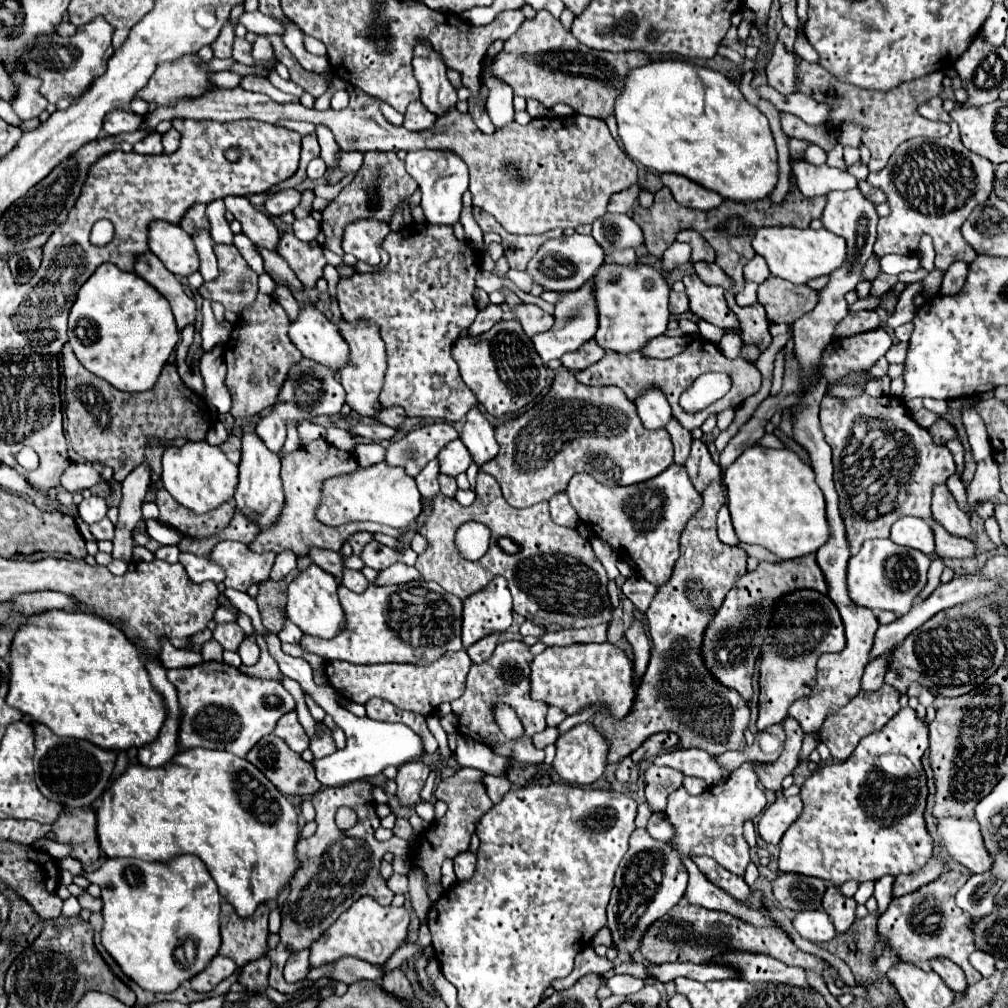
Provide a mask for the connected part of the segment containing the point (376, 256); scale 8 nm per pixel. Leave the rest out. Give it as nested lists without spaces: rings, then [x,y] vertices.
[[[364,218],[356,220],[350,226],[344,228],[342,236],[342,248],[346,254],[356,256],[358,260],[364,260],[372,266],[380,264],[380,252],[378,246],[390,232],[390,226],[386,222],[374,220],[374,218]]]

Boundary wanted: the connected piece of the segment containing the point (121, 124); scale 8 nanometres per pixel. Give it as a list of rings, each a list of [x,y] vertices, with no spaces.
[[[114,108],[104,116],[104,132],[108,136],[118,136],[124,132],[136,132],[142,122],[144,122],[142,116]]]

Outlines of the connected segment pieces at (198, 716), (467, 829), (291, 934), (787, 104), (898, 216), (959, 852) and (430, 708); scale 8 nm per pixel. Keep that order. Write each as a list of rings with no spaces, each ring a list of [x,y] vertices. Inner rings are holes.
[[[202,662],[198,666],[168,670],[168,680],[178,690],[180,704],[180,730],[178,750],[210,748],[226,750],[234,756],[246,758],[252,746],[270,734],[278,718],[296,708],[290,692],[272,680],[252,678],[234,666],[222,662]]]
[[[460,768],[458,772],[448,778],[444,778],[434,792],[437,800],[444,800],[448,804],[448,812],[444,818],[432,822],[414,842],[412,854],[410,854],[410,866],[412,870],[420,870],[426,876],[426,894],[430,902],[434,904],[442,892],[438,892],[438,880],[440,880],[440,866],[446,858],[454,858],[460,852],[466,852],[470,846],[470,838],[474,834],[476,822],[482,814],[486,814],[492,808],[492,802],[486,796],[486,790],[480,782],[482,772],[474,768]]]
[[[356,780],[336,788],[322,788],[314,794],[312,802],[316,808],[316,824],[318,830],[314,836],[298,842],[298,858],[302,866],[290,884],[290,894],[282,906],[282,928],[280,928],[280,944],[276,950],[268,950],[268,958],[272,960],[270,970],[270,986],[278,992],[292,994],[296,990],[312,988],[312,982],[304,984],[286,984],[282,970],[288,958],[294,952],[310,948],[316,938],[324,934],[324,930],[358,898],[372,896],[378,904],[388,906],[394,898],[394,892],[386,886],[386,880],[380,876],[380,862],[386,852],[408,850],[408,842],[402,838],[392,838],[388,842],[378,842],[374,838],[374,830],[380,826],[380,818],[374,812],[374,784],[366,780]],[[340,806],[348,806],[358,810],[358,824],[354,830],[340,830],[334,822],[334,814]]]
[[[760,86],[760,88],[756,88],[756,92],[760,96],[764,96],[766,100],[770,100],[780,112],[796,114],[806,124],[824,124],[824,122],[828,122],[830,106],[824,104],[824,102],[816,102],[814,98],[810,98],[806,94],[784,96],[784,94],[776,92],[772,86]]]
[[[930,98],[918,112],[924,118],[948,122],[952,132],[946,138],[924,140],[914,138],[906,140],[898,150],[890,156],[890,162],[878,170],[868,174],[868,182],[886,192],[892,214],[880,218],[878,222],[878,240],[874,244],[874,254],[878,258],[886,254],[912,254],[918,248],[920,236],[928,234],[934,240],[936,250],[936,270],[946,272],[950,264],[962,260],[966,264],[976,260],[976,252],[968,246],[968,242],[960,234],[960,226],[966,222],[970,212],[988,200],[994,184],[994,164],[986,158],[970,152],[958,132],[958,124],[950,118],[942,108],[942,98]]]
[[[938,820],[938,834],[942,836],[942,846],[948,850],[948,854],[972,874],[988,872],[994,866],[994,858],[984,846],[980,824],[976,820]]]
[[[464,650],[444,654],[438,662],[430,666],[406,666],[406,664],[372,664],[356,666],[344,660],[326,662],[326,680],[328,684],[346,700],[402,700],[402,710],[414,710],[422,716],[434,714],[442,702],[452,702],[462,696],[466,686],[466,674],[472,662]]]

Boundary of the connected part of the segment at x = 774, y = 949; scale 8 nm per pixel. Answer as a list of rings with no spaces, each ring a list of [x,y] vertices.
[[[678,904],[670,910],[670,914],[666,914],[666,918],[660,918],[658,922],[654,922],[654,926],[650,926],[650,930],[646,932],[646,938],[642,940],[640,952],[652,964],[666,964],[666,962],[702,964],[702,962],[710,960],[714,954],[724,952],[728,948],[758,950],[762,954],[770,954],[772,958],[776,958],[784,964],[814,970],[816,974],[822,974],[822,966],[828,966],[828,962],[820,960],[818,956],[798,950],[794,946],[794,942],[774,922],[770,922],[768,928],[756,928],[730,914],[706,910],[700,906],[692,906],[692,904],[684,904],[684,906]]]

